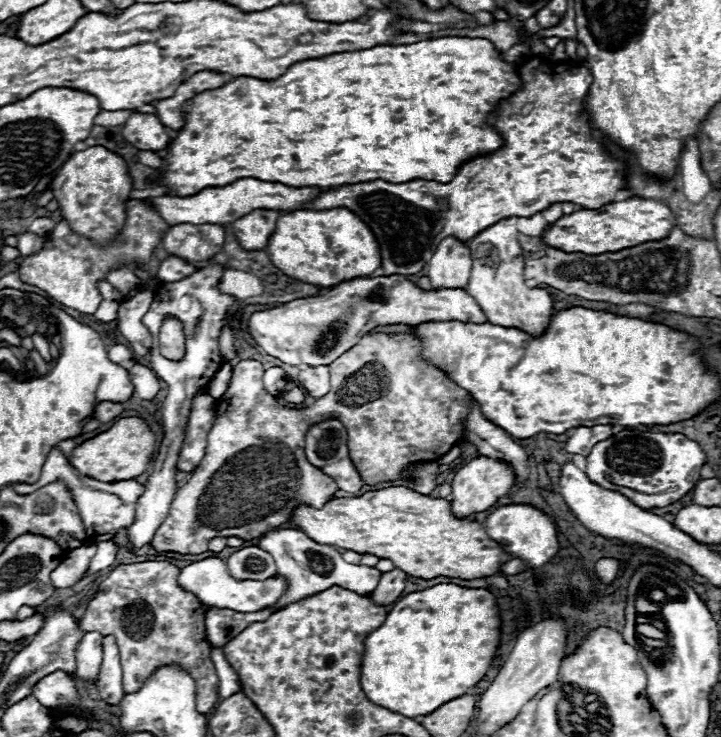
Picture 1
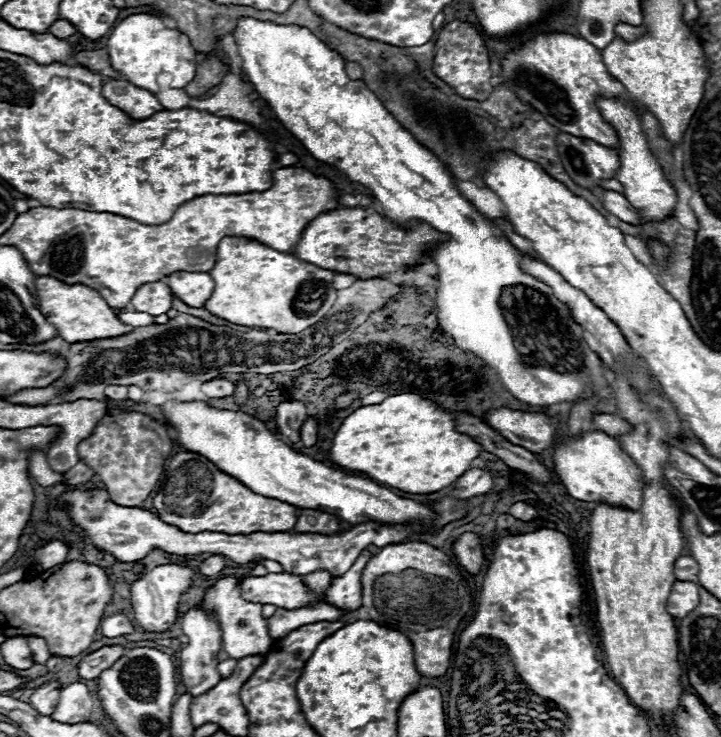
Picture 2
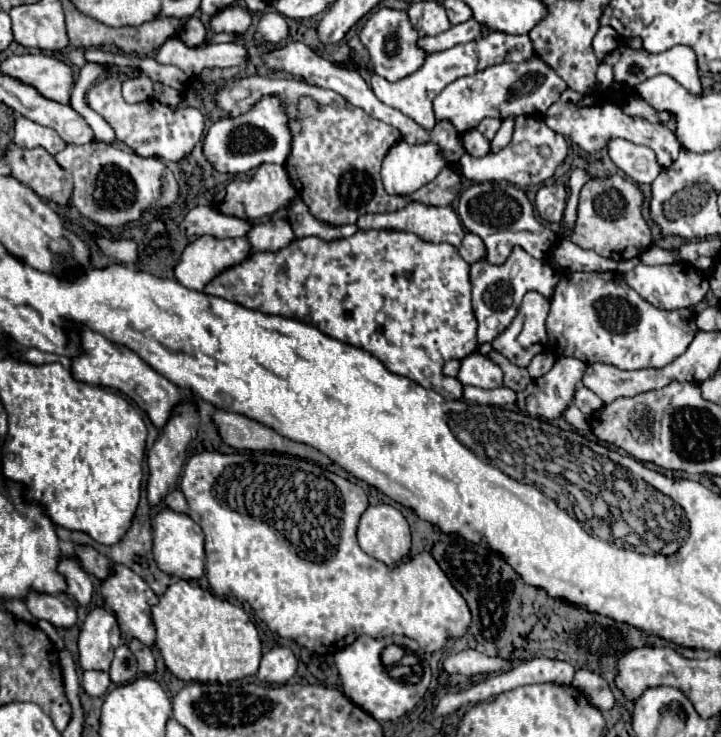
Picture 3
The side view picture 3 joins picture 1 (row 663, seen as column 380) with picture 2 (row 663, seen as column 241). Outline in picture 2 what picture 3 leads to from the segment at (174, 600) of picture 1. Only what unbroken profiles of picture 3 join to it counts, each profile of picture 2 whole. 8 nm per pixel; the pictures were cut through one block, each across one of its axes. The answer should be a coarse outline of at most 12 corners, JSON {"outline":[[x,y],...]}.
{"outline":[[104,646],[78,664],[78,676],[96,680],[126,650]]}

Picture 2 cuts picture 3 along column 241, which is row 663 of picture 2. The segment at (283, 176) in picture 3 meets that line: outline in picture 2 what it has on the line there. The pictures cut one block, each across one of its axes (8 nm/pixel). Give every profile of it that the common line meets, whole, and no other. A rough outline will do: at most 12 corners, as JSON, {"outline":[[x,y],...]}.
{"outline":[[202,606],[186,612],[180,672],[200,696],[222,676],[216,670],[222,630]]}

